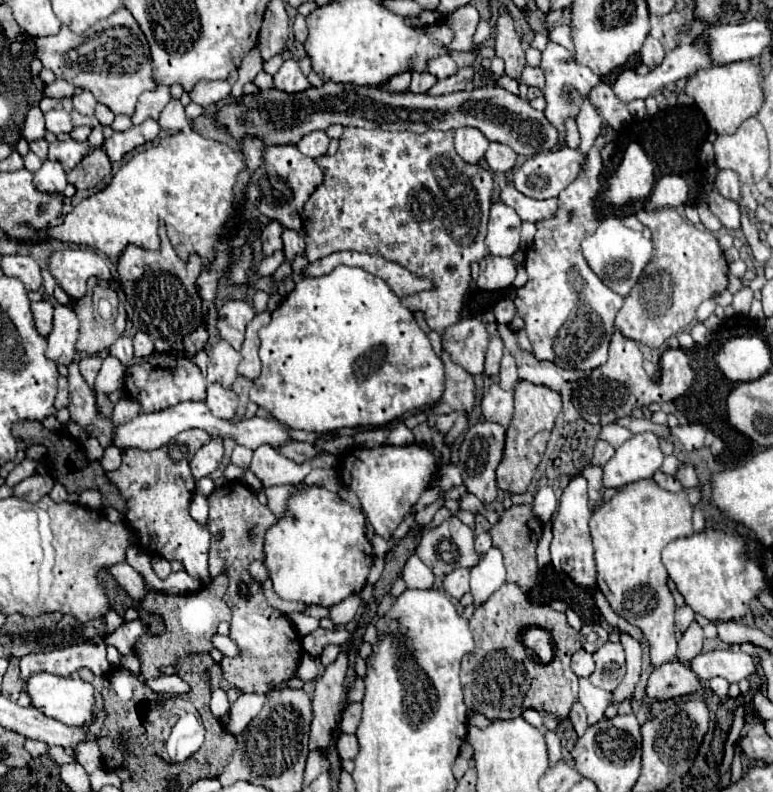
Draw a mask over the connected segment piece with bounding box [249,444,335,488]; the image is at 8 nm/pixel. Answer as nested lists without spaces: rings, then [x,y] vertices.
[[[261,444],[253,452],[251,460],[251,472],[263,480],[263,486],[281,486],[281,484],[297,484],[303,482],[303,478],[313,470],[313,468],[333,468],[335,466],[335,456],[333,454],[317,454],[311,460],[297,464],[289,458],[283,458],[273,446]]]

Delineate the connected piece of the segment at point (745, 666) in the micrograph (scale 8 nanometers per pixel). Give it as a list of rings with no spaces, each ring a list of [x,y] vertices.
[[[729,648],[725,650],[713,650],[713,652],[703,652],[699,654],[693,662],[691,668],[699,674],[701,680],[709,680],[713,676],[721,676],[727,682],[739,682],[747,676],[751,676],[757,670],[757,664],[753,658],[745,652],[733,652]]]

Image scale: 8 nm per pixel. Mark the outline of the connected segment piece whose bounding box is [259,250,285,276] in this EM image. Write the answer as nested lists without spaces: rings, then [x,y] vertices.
[[[277,250],[273,256],[267,256],[267,258],[259,264],[259,274],[261,274],[261,276],[271,276],[283,260],[285,260],[283,250]]]

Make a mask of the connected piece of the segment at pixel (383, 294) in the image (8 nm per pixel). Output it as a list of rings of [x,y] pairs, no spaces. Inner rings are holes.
[[[337,266],[331,274],[327,276],[319,276],[319,278],[301,278],[295,286],[295,290],[285,298],[285,302],[273,312],[273,320],[263,326],[259,330],[259,338],[261,338],[261,348],[259,348],[259,356],[263,362],[263,370],[259,374],[259,378],[253,382],[253,388],[249,392],[251,400],[269,410],[279,422],[291,426],[291,428],[299,428],[299,430],[307,430],[307,432],[331,432],[337,428],[355,428],[355,426],[381,426],[405,412],[413,412],[417,408],[429,406],[433,402],[437,402],[443,396],[445,390],[445,366],[441,362],[441,358],[433,352],[431,342],[427,338],[427,334],[419,328],[417,320],[413,318],[411,310],[407,310],[401,302],[401,298],[389,288],[389,284],[385,280],[381,280],[379,276],[373,276],[369,272],[365,272],[363,268],[355,268],[355,266]]]

